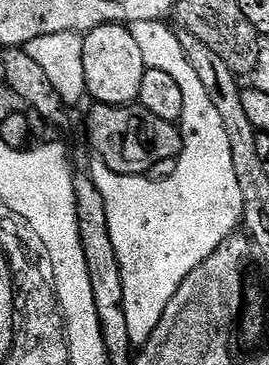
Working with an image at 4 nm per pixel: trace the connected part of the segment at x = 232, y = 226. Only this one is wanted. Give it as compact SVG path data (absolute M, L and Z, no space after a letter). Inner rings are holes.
M137 21L130 24L133 41L137 41L138 48L141 49L141 57L145 61L145 65L149 69L161 69L177 73L180 89L180 117L177 120L179 128L179 137L181 146L179 154L174 160L172 176L165 180L151 180L147 175L122 175L121 173L113 173L113 169L109 169L109 165L105 165L105 161L92 158L89 174L93 185L97 187L101 193L101 197L105 203L105 217L109 231L109 241L113 245L113 253L116 254L117 265L121 271L121 289L123 290L123 309L125 311L125 325L129 329L129 341L132 348L138 349L145 345L145 341L149 341L149 337L153 337L153 329L157 329L157 321L161 321L161 317L165 313L165 308L169 306L169 301L173 301L173 293L177 293L177 289L181 289L181 281L185 281L185 277L189 277L189 273L193 273L193 269L197 269L199 263L204 263L222 243L227 240L230 235L236 234L240 230L243 222L243 194L241 187L237 185L237 173L233 170L233 153L229 149L229 135L225 133L225 125L221 122L221 116L217 114L217 109L213 106L213 101L206 92L202 82L197 77L197 73L193 70L193 65L189 65L189 61L185 57L185 51L181 49L179 36L173 30L167 28L168 24L163 21Z

